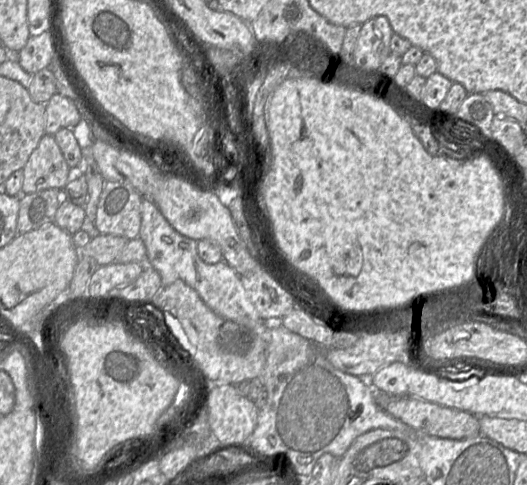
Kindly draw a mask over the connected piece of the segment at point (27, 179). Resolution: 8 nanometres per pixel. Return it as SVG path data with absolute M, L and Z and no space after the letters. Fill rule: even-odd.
M45 134L22 169L22 194L46 189L62 190L68 183L68 166L54 136Z

